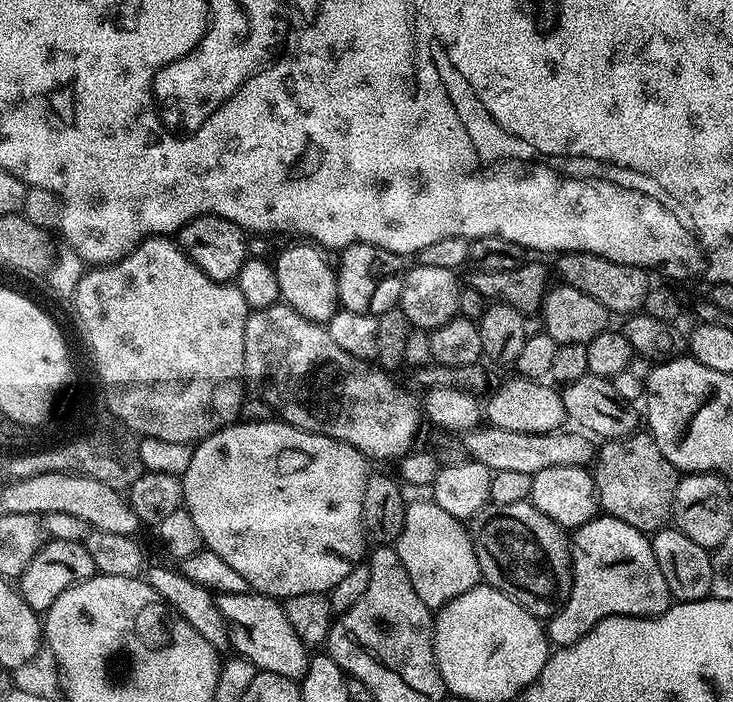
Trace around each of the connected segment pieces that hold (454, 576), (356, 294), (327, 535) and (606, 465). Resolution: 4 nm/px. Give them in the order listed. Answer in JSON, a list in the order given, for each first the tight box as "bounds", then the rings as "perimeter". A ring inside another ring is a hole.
[{"bounds":[394,498,481,609],"perimeter":[[[431,498],[413,499],[409,503],[406,526],[402,526],[402,534],[394,547],[398,558],[402,558],[402,566],[406,566],[410,574],[410,582],[414,582],[414,590],[418,590],[418,598],[422,598],[430,609],[445,608],[449,602],[481,583],[471,531],[465,521],[454,518],[454,514],[446,514],[446,510]]]},{"bounds":[336,244,406,316],"perimeter":[[[351,244],[339,253],[340,264],[336,268],[338,294],[343,307],[358,314],[380,316],[386,310],[397,307],[402,294],[402,282],[406,271],[405,257],[391,252],[381,244]]]},{"bounds":[182,418,370,601],"perimeter":[[[271,418],[272,420],[256,420],[253,424],[244,424],[245,422],[237,422],[228,425],[228,427],[218,430],[214,434],[210,434],[204,440],[199,441],[193,447],[192,457],[190,458],[190,466],[186,466],[182,477],[184,486],[184,507],[188,509],[190,518],[194,518],[194,523],[198,525],[198,530],[204,539],[205,549],[214,554],[218,554],[218,558],[222,558],[222,562],[227,562],[232,569],[238,570],[238,574],[242,574],[242,578],[246,578],[249,589],[253,592],[261,592],[264,596],[274,596],[279,601],[284,601],[287,596],[294,594],[314,594],[315,592],[331,593],[334,586],[338,586],[338,582],[342,582],[342,578],[346,578],[346,574],[350,574],[350,570],[354,570],[354,566],[361,563],[366,556],[366,548],[364,552],[364,544],[366,545],[366,533],[364,531],[364,519],[362,518],[362,493],[366,490],[366,478],[370,471],[370,461],[368,457],[363,456],[354,446],[350,446],[346,442],[338,442],[329,436],[322,434],[314,434],[307,432],[301,428],[295,428],[289,424],[281,422],[279,419]]]},{"bounds":[594,430,681,534],"perimeter":[[[637,430],[631,436],[603,441],[594,456],[594,475],[596,499],[603,515],[618,518],[645,534],[655,534],[671,521],[674,490],[681,473],[666,462],[666,454],[658,450],[647,431]]]}]

